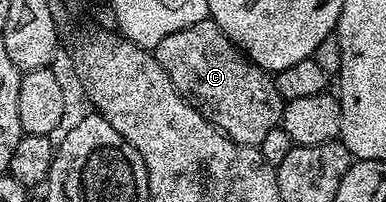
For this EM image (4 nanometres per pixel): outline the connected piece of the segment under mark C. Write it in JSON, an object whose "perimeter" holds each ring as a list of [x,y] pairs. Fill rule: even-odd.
{"perimeter":[[[214,20],[195,22],[195,26],[167,34],[155,55],[177,93],[235,142],[260,146],[263,137],[280,125],[287,102],[279,94],[273,76],[230,42]]]}

